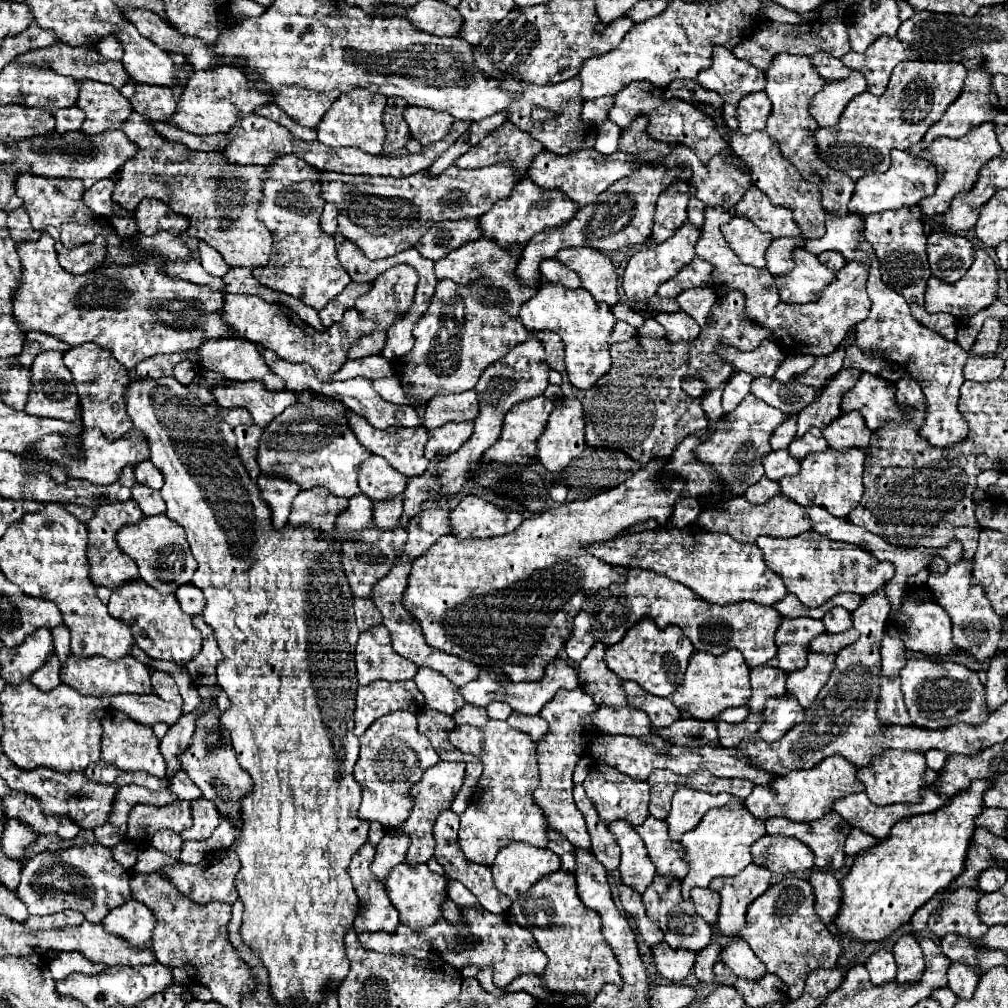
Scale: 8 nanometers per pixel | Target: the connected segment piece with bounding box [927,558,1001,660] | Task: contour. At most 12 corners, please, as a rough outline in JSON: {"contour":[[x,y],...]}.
{"contour":[[973,560],[929,572],[955,644],[987,660],[1001,618],[973,582]]}

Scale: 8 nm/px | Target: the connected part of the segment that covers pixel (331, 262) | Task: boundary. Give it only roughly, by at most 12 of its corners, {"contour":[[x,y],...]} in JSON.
{"contour":[[265,166],[263,286],[321,310],[351,282],[319,230],[317,170]]}

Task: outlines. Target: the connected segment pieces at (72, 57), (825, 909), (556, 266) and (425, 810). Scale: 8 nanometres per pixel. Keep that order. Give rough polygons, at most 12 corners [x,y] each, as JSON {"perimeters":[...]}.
{"perimeters":[[[87,46],[29,50],[17,62],[49,64],[75,80],[123,88],[123,62],[105,60]],[[817,870],[815,910],[835,932],[843,890],[831,872]],[[547,258],[539,270],[547,282],[581,288],[579,276],[557,258]],[[443,762],[409,790],[413,812],[397,828],[411,838],[405,864],[425,864],[433,824],[449,808],[465,762]]]}

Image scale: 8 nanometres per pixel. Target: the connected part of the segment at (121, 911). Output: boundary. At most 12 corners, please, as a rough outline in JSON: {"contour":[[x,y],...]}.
{"contour":[[129,900],[101,924],[131,946],[151,946],[157,918]]}

